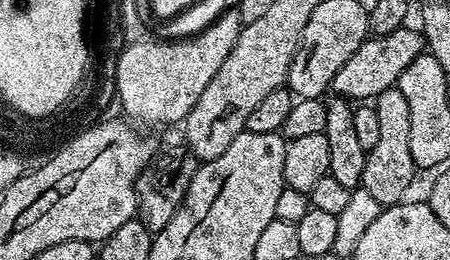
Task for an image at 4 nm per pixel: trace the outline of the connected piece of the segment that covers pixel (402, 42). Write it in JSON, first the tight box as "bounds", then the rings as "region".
{"bounds":[333,25,424,101],"region":[[[407,25],[396,29],[396,33],[367,37],[360,49],[356,49],[352,57],[348,57],[348,62],[340,69],[340,73],[336,73],[333,94],[347,101],[370,101],[375,95],[384,93],[384,89],[395,86],[400,73],[404,73],[404,69],[408,69],[408,65],[412,65],[416,57],[424,54],[421,30],[414,28],[413,31],[412,27]]]}

